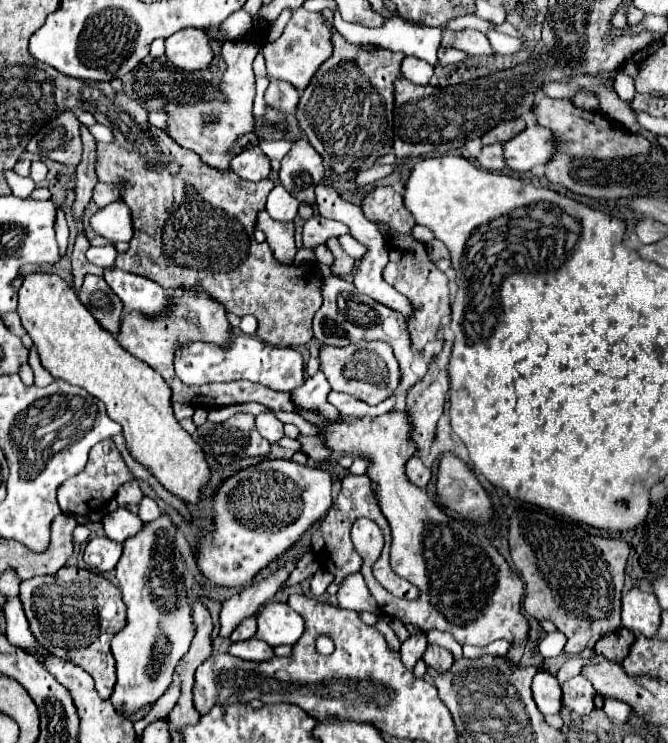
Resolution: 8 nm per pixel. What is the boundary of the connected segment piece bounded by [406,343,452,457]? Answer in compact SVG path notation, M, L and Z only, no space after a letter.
M444 343L442 351L432 359L426 375L420 381L416 381L406 391L406 409L408 409L412 425L414 425L410 439L418 445L418 457L424 457L430 451L430 445L432 445L434 435L436 435L436 423L438 423L438 419L444 413L444 397L448 395L448 373L446 373L446 365L448 365L448 359L450 359L450 347L452 347L450 343Z

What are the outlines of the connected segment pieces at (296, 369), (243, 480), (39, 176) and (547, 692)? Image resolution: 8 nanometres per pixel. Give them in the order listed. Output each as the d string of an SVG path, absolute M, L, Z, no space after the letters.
M240 335L232 341L228 349L218 349L210 343L192 343L178 349L174 357L174 371L178 379L186 385L204 385L216 381L250 379L268 385L278 391L294 391L304 383L304 361L302 355L292 347L274 347L264 341L252 339L250 335Z
M262 461L226 479L216 497L216 531L200 541L198 567L216 585L246 587L256 573L282 555L332 505L332 477L296 461Z
M34 161L34 163L32 163L30 179L32 179L34 183L44 181L44 179L46 179L46 173L48 173L48 167L46 167L46 163L44 163L44 161Z
M538 671L534 675L532 693L534 693L534 701L536 701L538 709L544 715L552 715L552 713L560 711L560 707L562 707L562 701L560 701L562 691L560 691L560 685L558 685L556 677L550 675L548 671Z

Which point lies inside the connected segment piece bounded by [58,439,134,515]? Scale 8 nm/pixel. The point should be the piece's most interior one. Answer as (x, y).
(90, 491)

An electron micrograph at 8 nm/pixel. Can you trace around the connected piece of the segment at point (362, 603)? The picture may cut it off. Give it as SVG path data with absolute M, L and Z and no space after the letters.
M354 573L352 577L346 577L340 583L340 591L338 591L338 605L342 609L350 609L350 611L370 611L370 613L378 613L378 603L372 597L372 593L368 591L364 577L360 573Z

